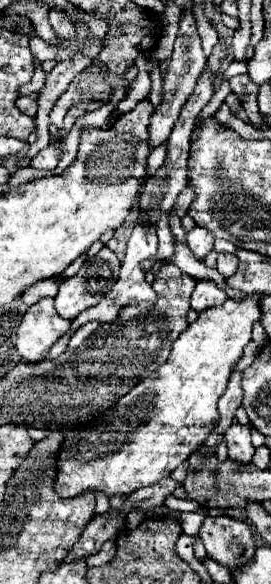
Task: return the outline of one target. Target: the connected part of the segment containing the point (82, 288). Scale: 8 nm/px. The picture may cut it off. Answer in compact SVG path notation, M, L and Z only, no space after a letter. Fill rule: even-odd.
M103 246L99 254L87 260L81 270L63 280L55 296L55 310L59 316L73 320L79 312L99 304L99 300L113 288L121 270L121 260L113 250Z

